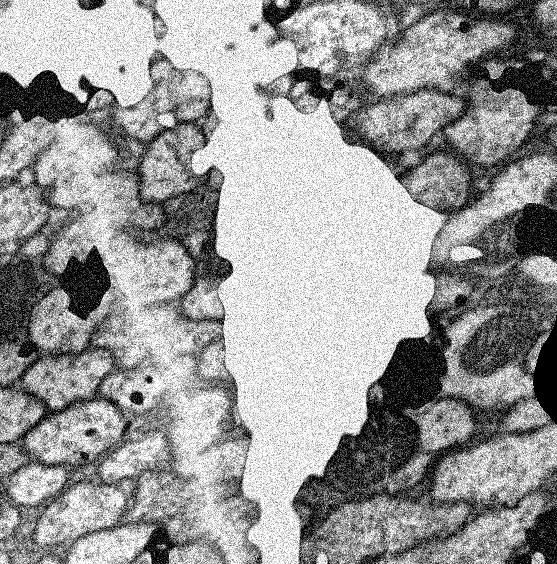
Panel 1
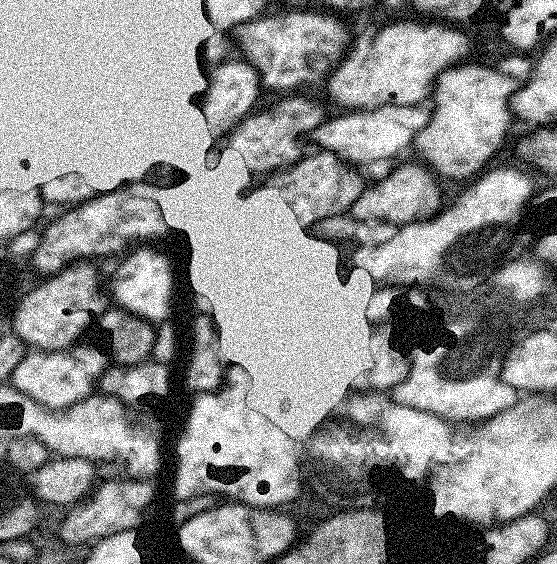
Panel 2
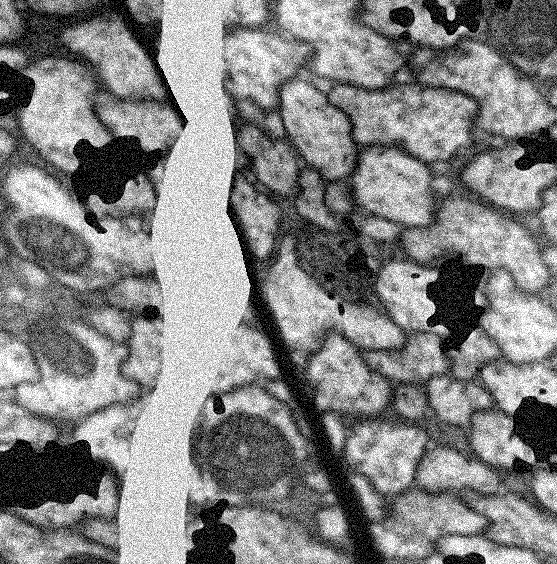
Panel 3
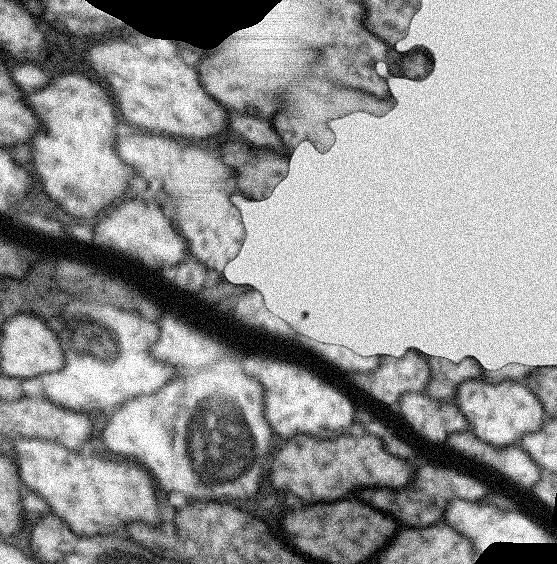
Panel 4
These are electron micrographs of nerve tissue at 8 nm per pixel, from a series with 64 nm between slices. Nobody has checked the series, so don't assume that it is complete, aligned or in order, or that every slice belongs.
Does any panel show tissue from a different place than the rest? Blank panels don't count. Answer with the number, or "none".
none

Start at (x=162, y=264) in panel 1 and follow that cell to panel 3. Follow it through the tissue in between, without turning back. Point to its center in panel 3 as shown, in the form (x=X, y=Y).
(x=417, y=298)

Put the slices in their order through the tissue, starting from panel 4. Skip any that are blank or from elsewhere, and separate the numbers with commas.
4, 3, 2, 1

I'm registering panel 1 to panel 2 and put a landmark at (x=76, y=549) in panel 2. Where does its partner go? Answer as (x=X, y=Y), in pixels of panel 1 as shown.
(x=40, y=557)

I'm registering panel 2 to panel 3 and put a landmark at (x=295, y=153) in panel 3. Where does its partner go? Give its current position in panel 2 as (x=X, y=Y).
(x=220, y=140)

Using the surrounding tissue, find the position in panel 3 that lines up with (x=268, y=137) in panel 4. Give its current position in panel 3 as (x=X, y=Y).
(x=283, y=133)

